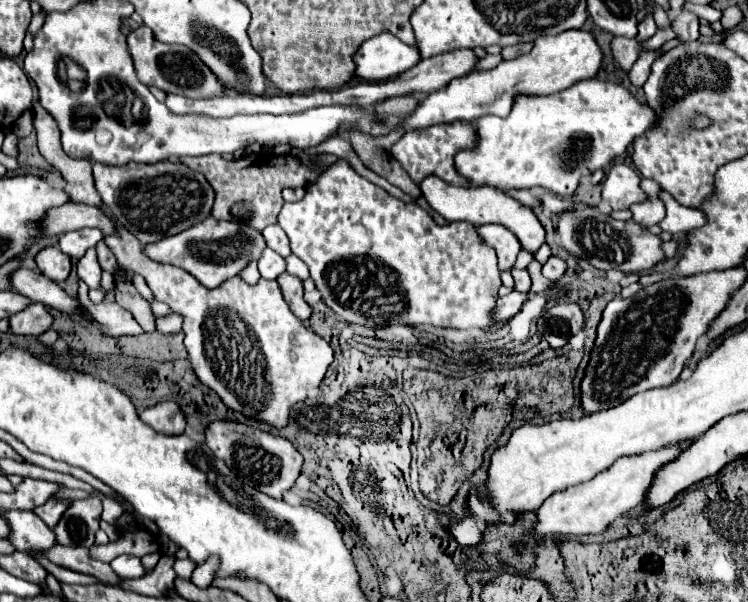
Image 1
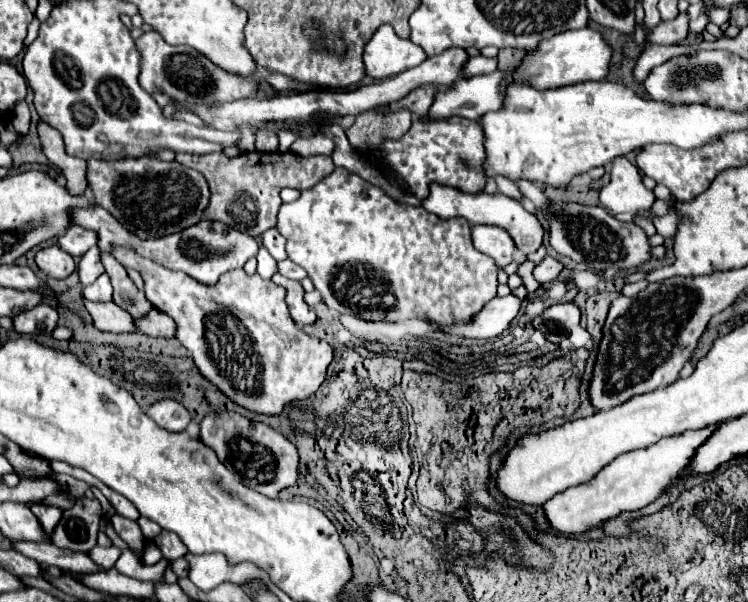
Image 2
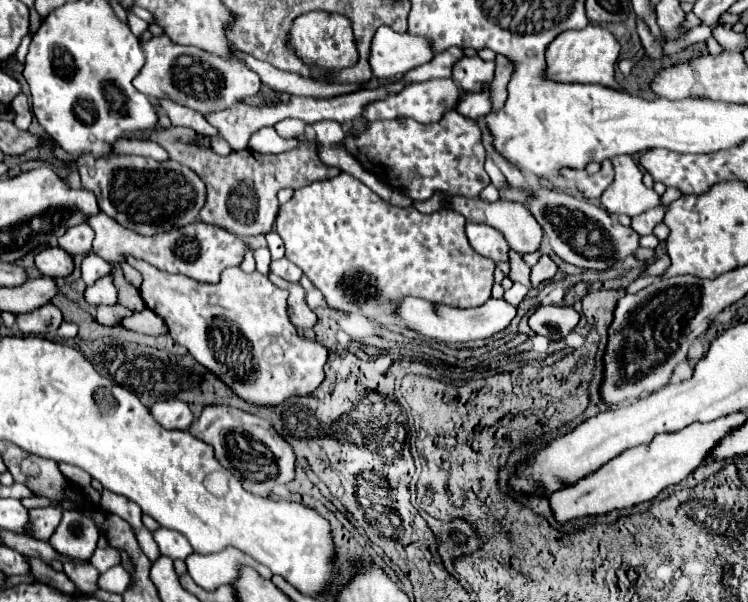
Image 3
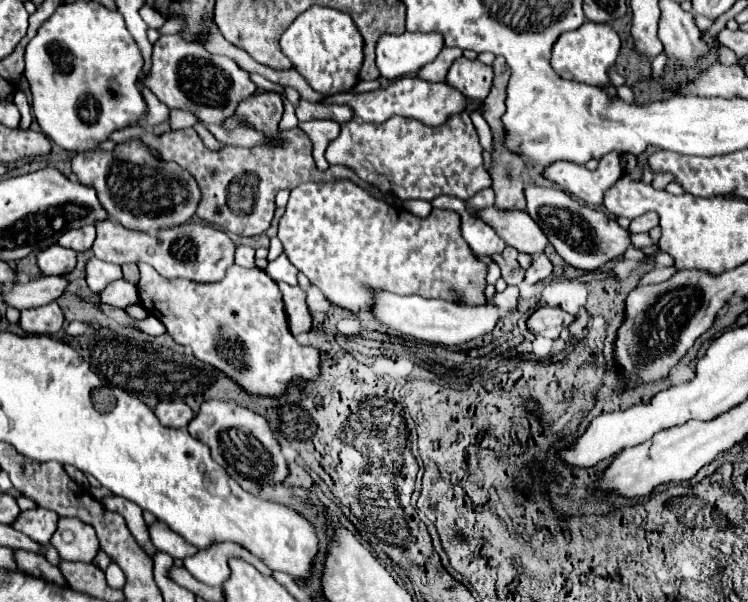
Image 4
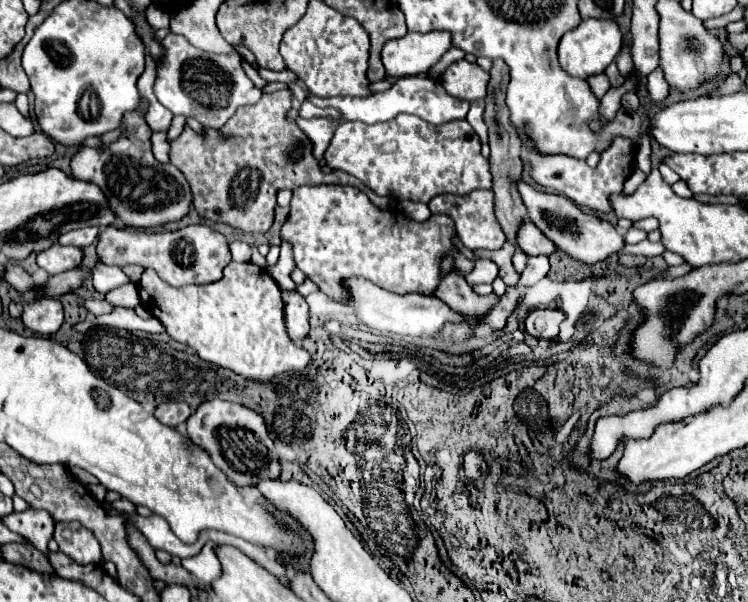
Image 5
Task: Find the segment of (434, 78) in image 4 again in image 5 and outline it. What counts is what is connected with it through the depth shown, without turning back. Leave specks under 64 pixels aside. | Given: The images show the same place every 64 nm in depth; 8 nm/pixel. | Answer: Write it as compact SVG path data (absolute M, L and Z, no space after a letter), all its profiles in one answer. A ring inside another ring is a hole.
M450 48L448 52L446 52L446 56L444 56L444 60L440 60L440 64L436 64L436 68L432 68L432 72L428 74L430 78L434 78L434 76L440 76L440 72L444 72L444 68L448 66L448 64L452 64L452 62L456 62L456 60L462 60L464 58L464 50L460 50L460 48Z

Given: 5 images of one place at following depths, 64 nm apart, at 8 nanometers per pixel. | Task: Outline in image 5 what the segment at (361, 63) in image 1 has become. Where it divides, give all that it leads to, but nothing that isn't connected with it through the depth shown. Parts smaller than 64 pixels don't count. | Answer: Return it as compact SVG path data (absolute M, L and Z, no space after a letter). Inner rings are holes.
M414 32L400 40L390 40L382 50L382 62L390 78L428 74L450 48L450 32Z

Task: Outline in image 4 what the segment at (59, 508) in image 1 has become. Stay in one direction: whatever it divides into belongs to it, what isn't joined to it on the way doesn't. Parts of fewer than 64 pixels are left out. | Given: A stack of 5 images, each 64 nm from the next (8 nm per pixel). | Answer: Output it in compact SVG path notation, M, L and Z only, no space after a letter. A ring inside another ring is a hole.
M34 508L34 510L20 512L18 518L12 522L12 528L18 532L24 532L40 546L46 546L56 530L56 522L58 522L58 516L52 510Z

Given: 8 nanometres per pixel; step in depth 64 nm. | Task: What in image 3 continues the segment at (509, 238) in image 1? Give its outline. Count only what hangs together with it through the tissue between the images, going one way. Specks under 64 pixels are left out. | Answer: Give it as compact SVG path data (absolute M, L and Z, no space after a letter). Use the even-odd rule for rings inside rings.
M466 222L466 236L470 246L480 254L494 262L506 262L508 260L508 244L500 232L496 232L492 226L486 224L472 224Z

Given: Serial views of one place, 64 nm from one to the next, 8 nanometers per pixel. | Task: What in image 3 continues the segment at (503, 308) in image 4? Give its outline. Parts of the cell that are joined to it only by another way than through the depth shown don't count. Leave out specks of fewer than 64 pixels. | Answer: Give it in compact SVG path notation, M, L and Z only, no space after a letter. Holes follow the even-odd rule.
M514 283L513 286L505 291L504 299L517 307L523 298L528 294L528 288L522 284Z

